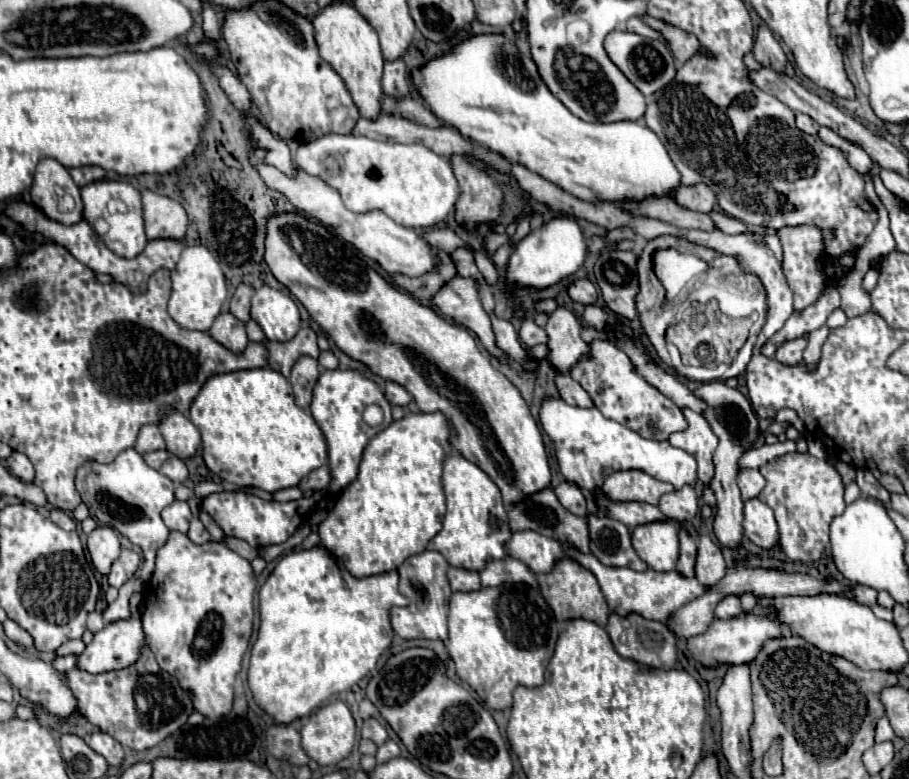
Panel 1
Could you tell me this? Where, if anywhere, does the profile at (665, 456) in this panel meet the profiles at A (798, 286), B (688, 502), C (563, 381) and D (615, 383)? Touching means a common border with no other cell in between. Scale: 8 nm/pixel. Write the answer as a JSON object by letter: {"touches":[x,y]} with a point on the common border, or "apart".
{"A":"apart","B":{"touches":[682,487]},"C":{"touches":[574,405]},"D":{"touches":[627,427]}}

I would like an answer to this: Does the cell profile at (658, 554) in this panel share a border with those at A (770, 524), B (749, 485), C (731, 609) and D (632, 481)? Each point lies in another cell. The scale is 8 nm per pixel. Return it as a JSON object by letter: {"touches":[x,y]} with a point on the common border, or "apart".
{"A":"apart","B":"apart","C":"apart","D":"apart"}

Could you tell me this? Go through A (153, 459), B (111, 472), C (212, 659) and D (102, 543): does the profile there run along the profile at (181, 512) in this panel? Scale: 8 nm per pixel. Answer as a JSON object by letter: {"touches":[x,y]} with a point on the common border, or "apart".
{"A":"apart","B":{"touches":[161,516]},"C":{"touches":[178,531]},"D":"apart"}

